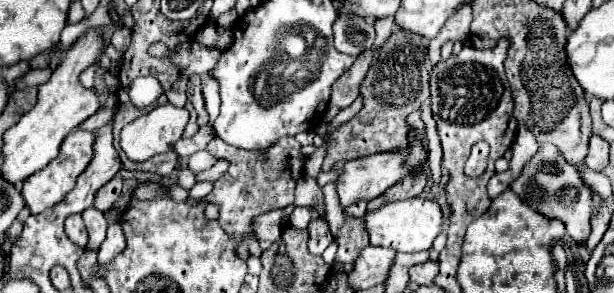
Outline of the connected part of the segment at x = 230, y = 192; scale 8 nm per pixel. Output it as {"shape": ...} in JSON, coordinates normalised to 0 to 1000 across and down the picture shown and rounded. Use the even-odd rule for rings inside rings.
{"shape":[[[349,464],[339,485],[336,512],[352,546],[368,546],[375,560],[371,580],[349,621],[349,642],[336,669],[336,683],[355,703],[358,771],[365,778],[365,792],[375,812],[381,812],[388,826],[384,867],[394,887],[401,887],[407,874],[407,860],[404,860],[404,840],[401,840],[397,812],[401,805],[417,812],[414,778],[410,778],[414,744],[436,724],[436,717],[456,717],[456,710],[466,710],[466,703],[479,696],[479,642],[482,642],[482,621],[485,621],[485,608],[492,601],[492,580],[495,580],[495,532],[489,519],[489,491],[476,464],[459,471],[453,491],[446,491],[436,512],[433,546],[423,546],[420,519],[397,519],[391,505],[365,491],[355,464]],[[476,539],[489,539],[489,546],[476,546]]]}

